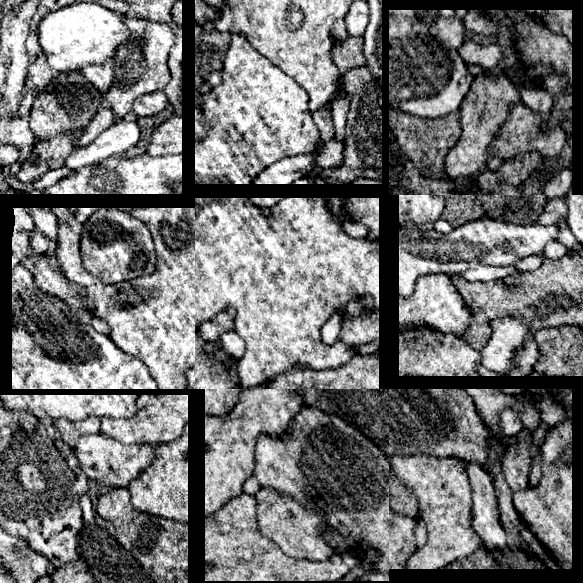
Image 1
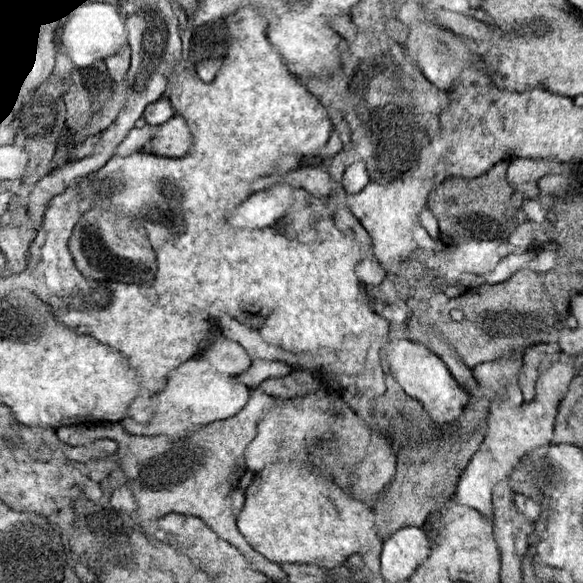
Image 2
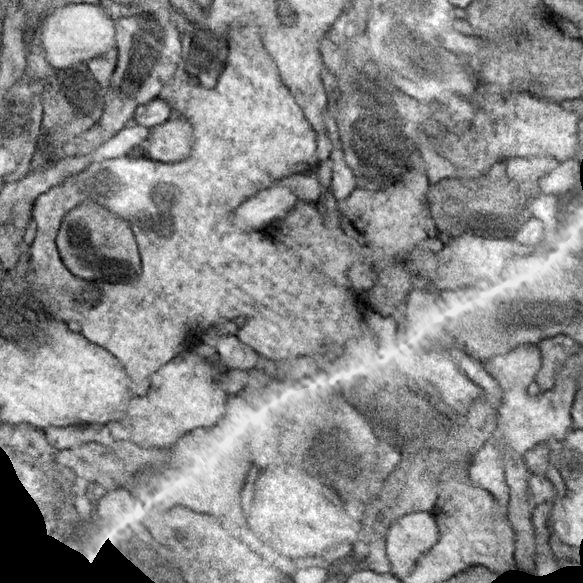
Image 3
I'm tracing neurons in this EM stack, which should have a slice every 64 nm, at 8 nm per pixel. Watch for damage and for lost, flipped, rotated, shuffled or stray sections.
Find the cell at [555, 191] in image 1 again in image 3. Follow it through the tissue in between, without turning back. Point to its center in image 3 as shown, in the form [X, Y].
[558, 181]

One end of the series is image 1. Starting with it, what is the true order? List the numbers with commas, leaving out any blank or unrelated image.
1, 3, 2

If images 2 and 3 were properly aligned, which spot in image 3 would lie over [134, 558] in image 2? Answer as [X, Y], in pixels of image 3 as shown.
[139, 554]

